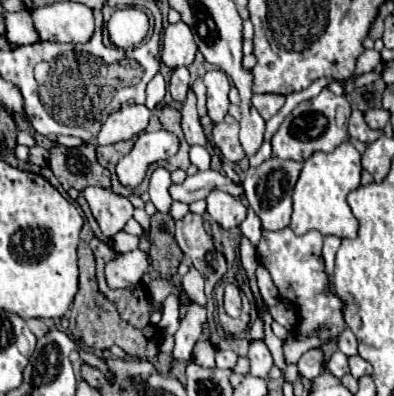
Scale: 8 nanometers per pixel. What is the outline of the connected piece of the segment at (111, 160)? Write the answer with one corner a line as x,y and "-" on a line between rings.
115,143
115,145
105,145
105,147
97,147
97,161
107,167
111,171
111,177
113,177
113,171
115,171
115,165
117,165
117,159
123,157
127,153
127,147
123,143

